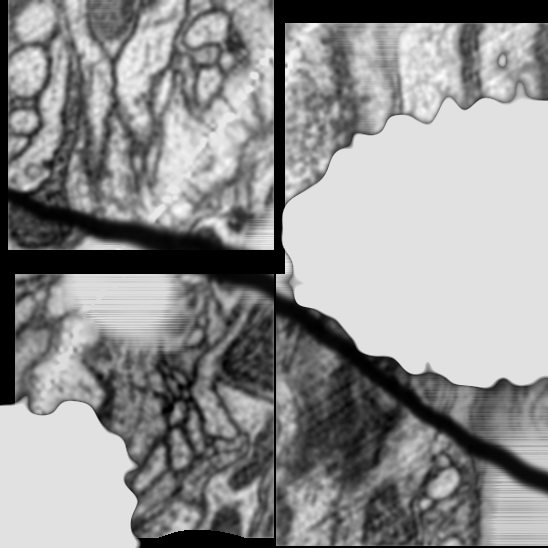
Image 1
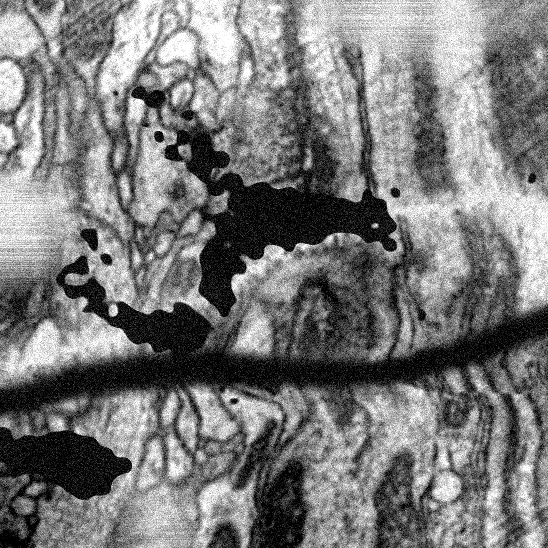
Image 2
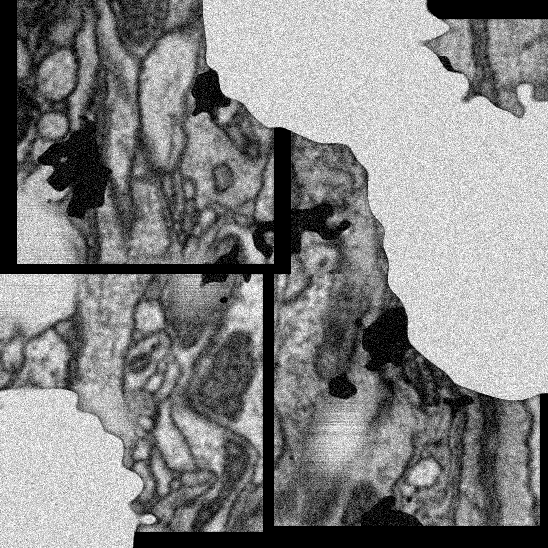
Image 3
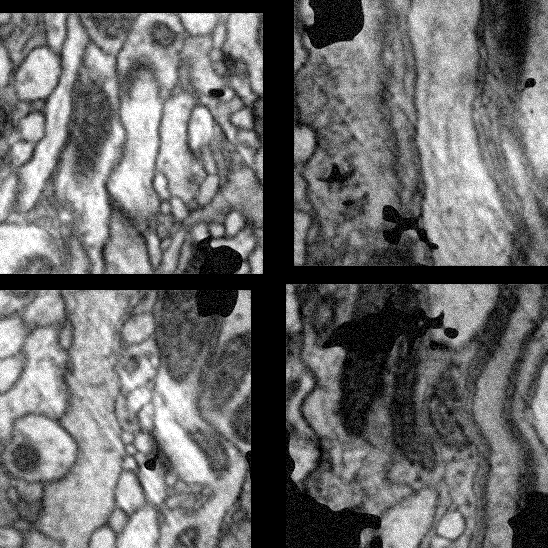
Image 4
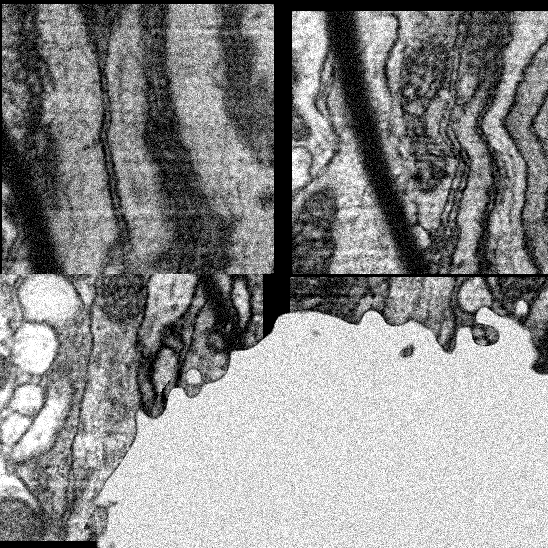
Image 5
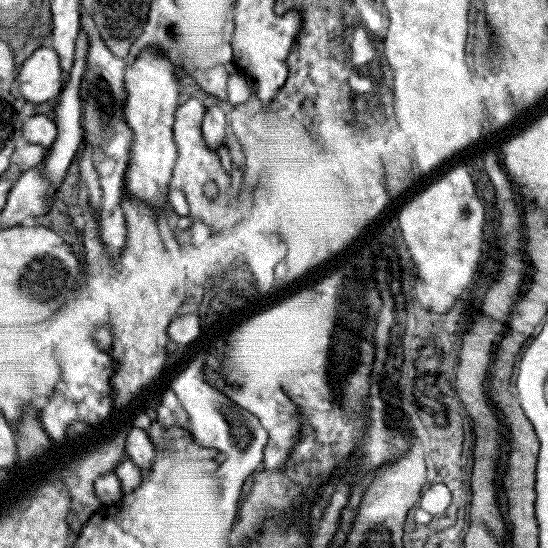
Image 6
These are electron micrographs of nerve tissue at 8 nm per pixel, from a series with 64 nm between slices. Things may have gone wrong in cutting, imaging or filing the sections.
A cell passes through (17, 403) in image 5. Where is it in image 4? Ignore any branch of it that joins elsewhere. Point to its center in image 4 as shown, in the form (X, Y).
(31, 129)

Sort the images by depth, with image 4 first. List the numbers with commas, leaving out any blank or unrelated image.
4, 6, 3, 1, 2, 5

